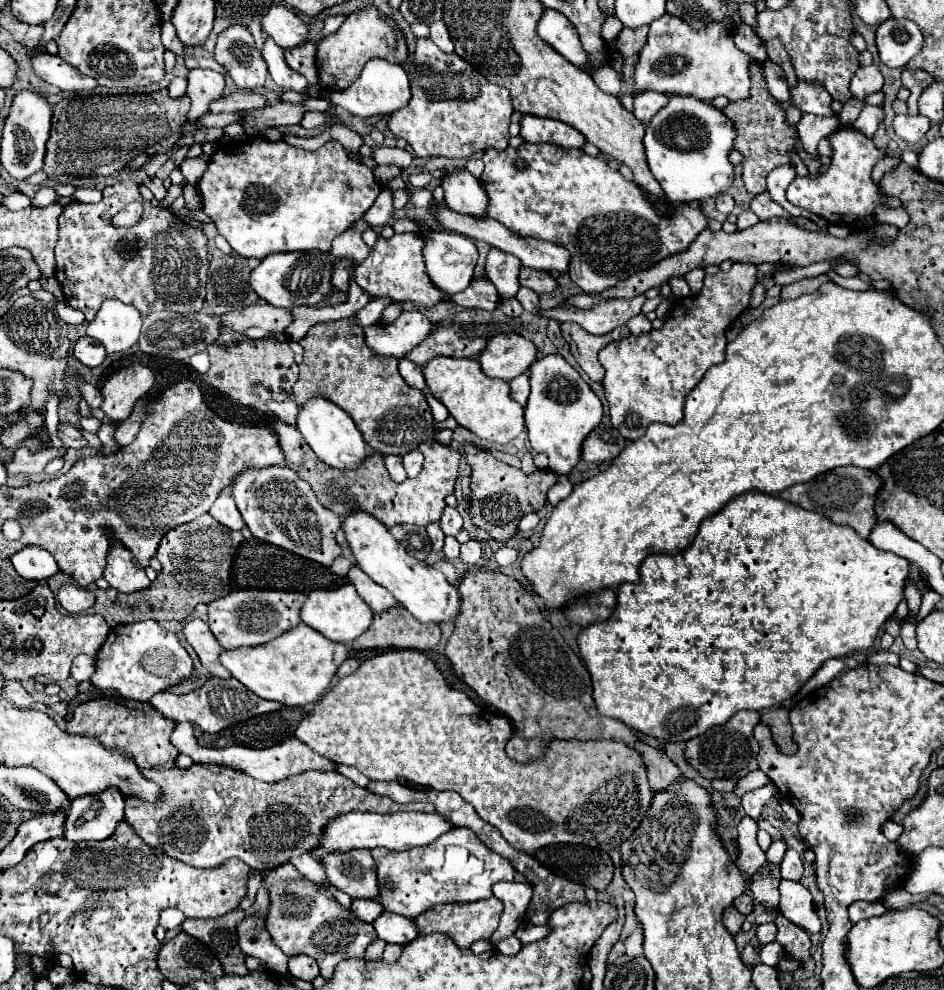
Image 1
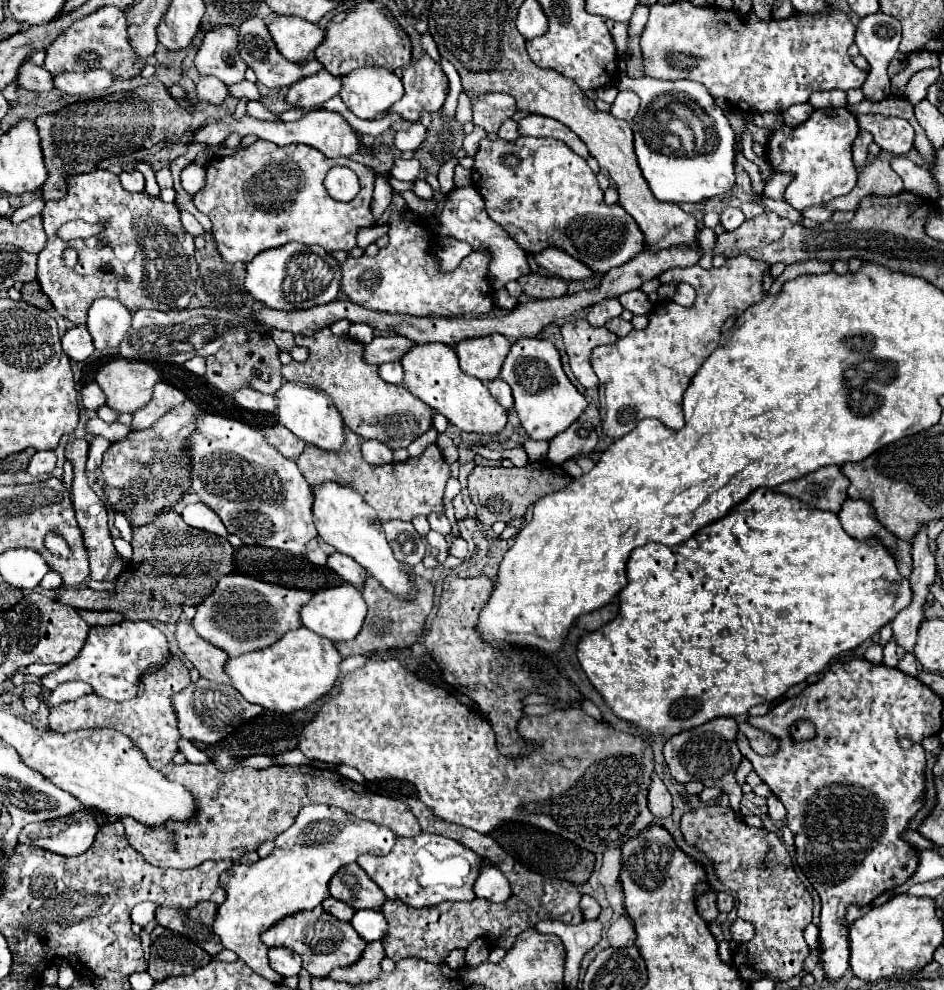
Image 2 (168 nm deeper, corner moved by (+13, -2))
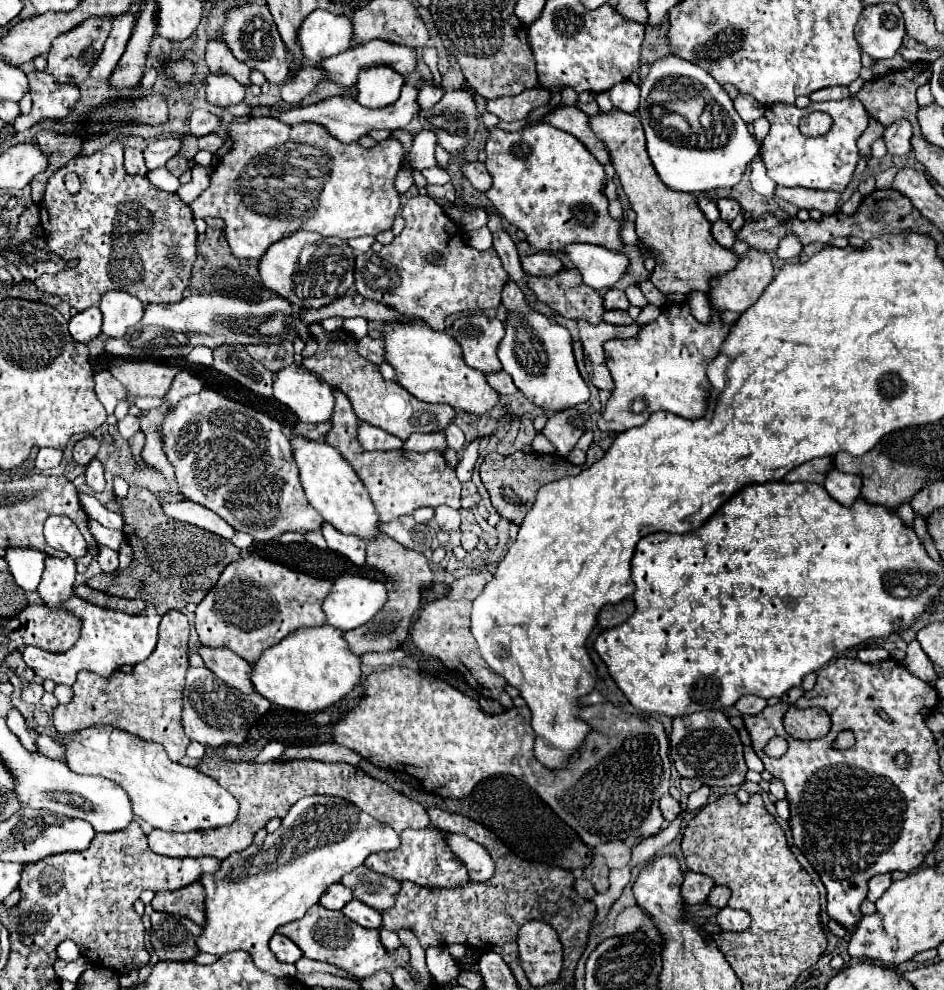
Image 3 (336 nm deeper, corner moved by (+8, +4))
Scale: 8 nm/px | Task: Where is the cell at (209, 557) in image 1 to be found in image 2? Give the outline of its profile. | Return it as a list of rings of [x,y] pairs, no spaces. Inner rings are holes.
[[[162,513],[144,527],[134,527],[134,557],[112,591],[92,591],[60,587],[56,599],[74,609],[86,611],[118,611],[130,621],[178,623],[184,605],[198,605],[216,587],[222,575],[232,571],[232,545],[228,539],[214,537],[200,529],[190,529],[178,513]]]

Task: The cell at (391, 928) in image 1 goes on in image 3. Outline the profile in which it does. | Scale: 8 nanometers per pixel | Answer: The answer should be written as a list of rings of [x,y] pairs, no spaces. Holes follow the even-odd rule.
[[[353,899],[351,903],[347,903],[347,907],[341,909],[351,921],[359,923],[361,927],[367,927],[367,929],[379,929],[381,927],[381,913],[367,907],[365,903]]]

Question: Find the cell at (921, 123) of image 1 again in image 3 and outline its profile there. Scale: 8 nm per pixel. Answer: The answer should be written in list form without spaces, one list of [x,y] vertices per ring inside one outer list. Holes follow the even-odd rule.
[[[899,119],[891,127],[887,127],[883,141],[887,145],[887,153],[891,155],[911,153],[911,125],[907,123],[907,119]]]

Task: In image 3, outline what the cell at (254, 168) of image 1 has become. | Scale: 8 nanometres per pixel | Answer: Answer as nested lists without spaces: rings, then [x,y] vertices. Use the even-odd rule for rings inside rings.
[[[251,117],[245,123],[229,123],[227,129],[233,129],[229,133],[231,149],[215,165],[211,185],[189,207],[193,217],[221,217],[225,221],[225,237],[235,257],[261,259],[269,245],[301,229],[351,239],[361,235],[375,237],[393,227],[401,207],[399,191],[395,191],[395,175],[405,157],[401,141],[385,139],[365,149],[357,141],[339,143],[319,123],[287,125],[275,117]]]

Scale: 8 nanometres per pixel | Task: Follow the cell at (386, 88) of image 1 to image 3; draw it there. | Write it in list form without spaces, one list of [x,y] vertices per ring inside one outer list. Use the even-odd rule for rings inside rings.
[[[369,67],[359,73],[357,101],[365,107],[379,109],[395,103],[403,85],[403,77],[391,67]]]

